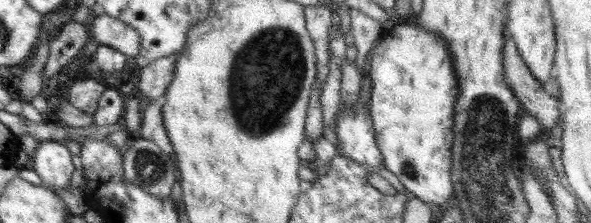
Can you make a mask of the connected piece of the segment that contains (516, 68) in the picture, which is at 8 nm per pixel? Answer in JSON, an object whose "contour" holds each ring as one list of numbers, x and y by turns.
{"contour":[[510,36,505,39,502,71,525,113,542,123,545,131,551,131,561,120,560,100,546,93,543,85,527,68]]}

